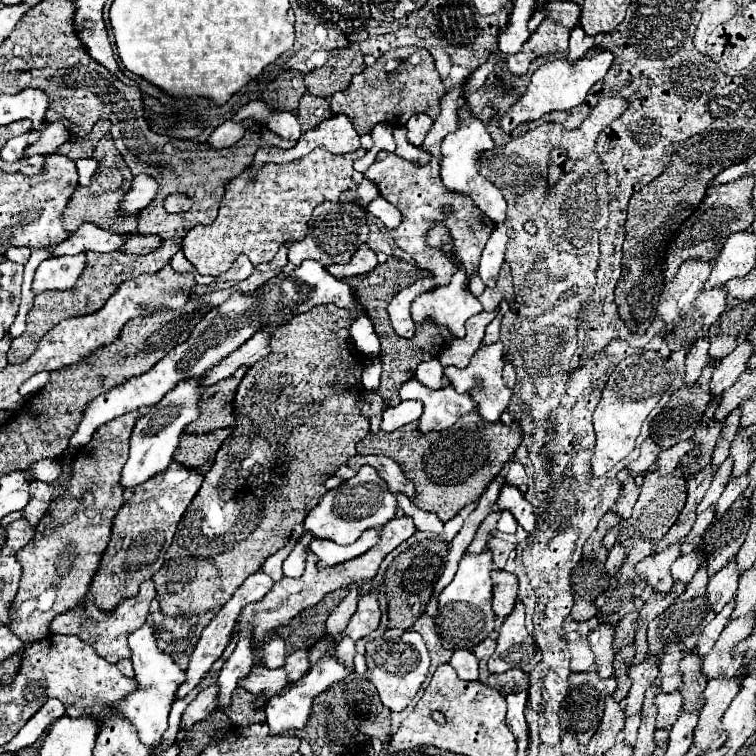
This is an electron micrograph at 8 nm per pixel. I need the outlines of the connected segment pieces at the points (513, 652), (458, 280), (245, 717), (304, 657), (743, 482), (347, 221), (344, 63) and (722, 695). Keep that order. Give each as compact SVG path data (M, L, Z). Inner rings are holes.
M518 601L500 627L498 647L488 659L488 669L492 673L504 673L508 669L530 673L540 659L542 653L524 627L524 605Z
M456 261L456 265L458 265L458 271L456 271L456 275L452 277L452 281L450 281L448 285L436 287L432 293L430 293L430 291L423 293L413 301L410 308L411 317L416 324L425 323L426 321L439 324L436 325L436 329L438 329L438 333L444 337L446 343L454 341L456 337L464 337L464 323L466 323L466 319L482 311L480 301L478 301L478 299L470 293L470 289L468 289L468 275L466 275L466 271L462 269L462 263ZM444 325L446 325L456 337L450 337L450 331L444 329Z
M236 689L232 703L226 709L226 715L230 717L230 721L236 727L246 727L252 723L264 723L264 711L262 709L254 709L254 695L248 693L246 689Z
M300 649L300 651L294 651L292 655L288 655L284 669L288 673L288 683L296 683L298 679L302 679L308 673L308 669L310 669L308 651Z
M746 475L730 479L728 485L726 485L726 489L722 491L718 503L712 505L714 511L716 511L716 517L718 517L718 515L724 515L724 513L730 509L730 505L732 505L732 503L742 495L742 491L744 491L746 487L748 487L748 477L746 477Z
M328 201L322 203L314 209L312 219L310 219L310 231L306 239L302 241L292 241L288 247L288 259L298 267L300 261L304 259L314 259L322 263L324 267L334 265L334 263L348 263L350 257L356 253L360 245L366 243L368 239L368 221L366 221L366 211L352 201L342 203L342 201Z
M338 49L332 51L326 65L304 75L304 83L312 95L330 97L332 93L346 89L352 75L360 73L362 69L364 69L364 61L360 51Z
M710 679L706 689L702 691L702 709L698 717L698 725L694 729L694 747L700 753L710 749L718 749L724 743L720 717L730 705L730 701L740 691L740 685L734 679Z

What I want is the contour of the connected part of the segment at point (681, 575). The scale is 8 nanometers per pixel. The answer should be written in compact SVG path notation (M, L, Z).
M692 551L692 553L688 553L688 555L678 557L678 559L674 561L674 565L670 567L672 579L674 579L674 581L682 581L684 585L688 585L688 583L692 581L694 573L698 571L700 563L702 563L702 555L700 555L698 551Z

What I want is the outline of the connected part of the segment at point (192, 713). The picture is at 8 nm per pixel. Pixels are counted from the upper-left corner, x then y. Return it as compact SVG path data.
M210 685L210 687L206 687L206 689L202 689L202 691L198 693L198 697L196 697L194 701L190 701L188 707L184 709L178 731L184 731L186 727L192 727L192 725L196 725L198 721L206 719L208 713L216 709L216 703L214 703L216 693L218 693L218 687L216 687L216 685Z

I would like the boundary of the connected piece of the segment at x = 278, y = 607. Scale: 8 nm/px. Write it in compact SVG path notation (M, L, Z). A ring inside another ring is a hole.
M400 517L400 519L392 519L388 521L382 529L380 529L380 539L378 539L378 545L374 545L372 549L368 549L366 553L358 555L358 559L350 559L350 561L344 561L342 565L334 565L334 567L326 567L326 569L318 569L318 559L314 557L312 551L306 549L306 571L302 573L302 577L298 579L292 579L292 577L282 577L278 583L274 583L274 587L270 589L270 593L266 593L262 597L262 601L256 601L256 603L250 603L242 609L242 613L238 615L238 621L236 621L236 631L232 635L234 641L238 641L240 637L240 631L244 627L250 627L250 639L252 639L252 645L254 645L254 653L260 655L262 653L262 641L266 637L268 631L280 627L280 625L286 625L286 621L290 621L296 613L304 611L306 607L312 607L316 605L326 593L334 591L334 589L340 589L340 587L348 587L352 581L356 581L358 585L362 583L368 583L374 579L382 559L392 551L396 549L402 541L406 541L410 535L414 535L416 527L412 523L410 517Z

